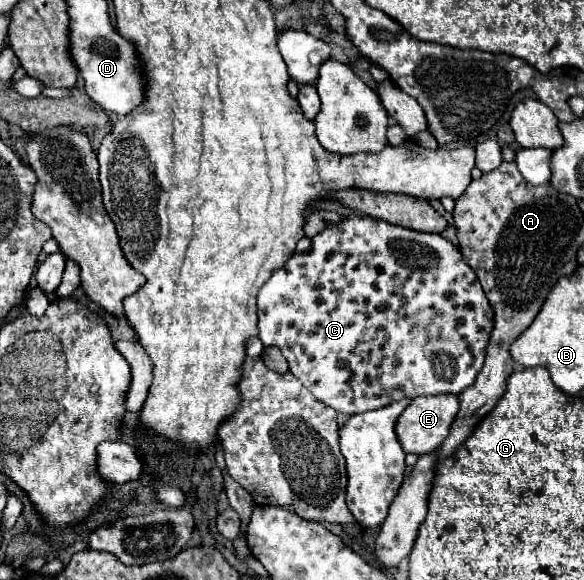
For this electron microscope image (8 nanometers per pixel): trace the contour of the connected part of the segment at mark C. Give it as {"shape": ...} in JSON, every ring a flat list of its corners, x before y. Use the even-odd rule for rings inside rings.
{"shape":[[347,216,339,226,327,228,321,234,311,238,311,248,303,254,293,254,289,262,277,270,271,280,259,290,257,296,259,306,259,338,265,346,277,346,283,356,289,362,291,374,295,374,309,390,311,394,321,400,323,404,335,408,341,414,353,416,369,410,379,410,389,406,395,400,401,398,415,398,415,396,435,396,435,394,461,394,465,388,469,388,479,370,485,362,487,344,493,332,493,308,475,276,471,266,463,260,457,246,453,246,449,240,445,240,441,234,425,234,415,232,403,226,395,226,383,220,375,220,371,216]]}

